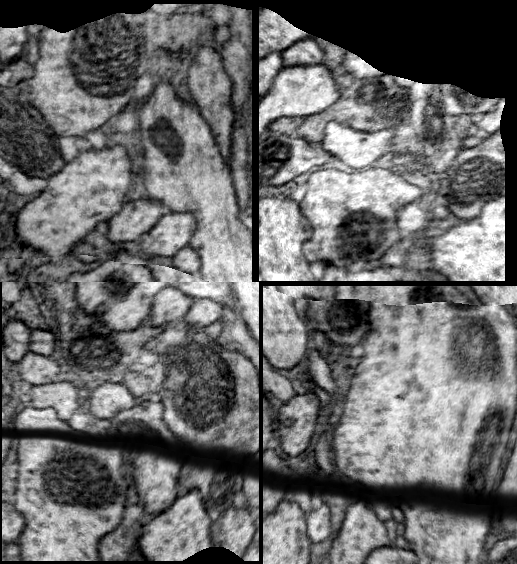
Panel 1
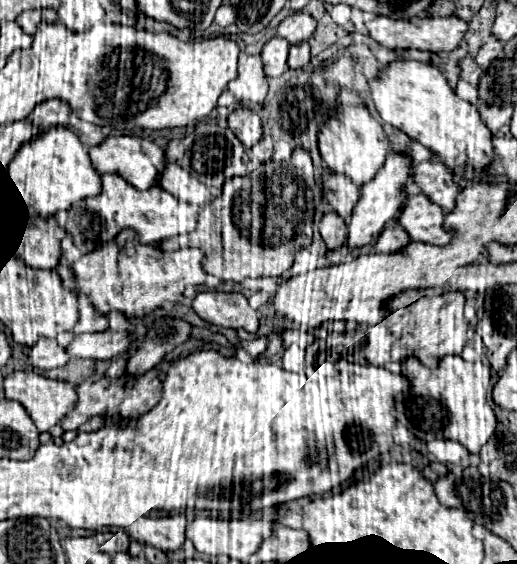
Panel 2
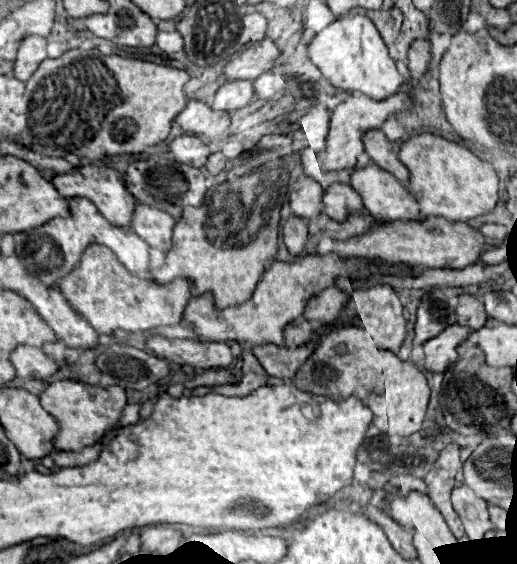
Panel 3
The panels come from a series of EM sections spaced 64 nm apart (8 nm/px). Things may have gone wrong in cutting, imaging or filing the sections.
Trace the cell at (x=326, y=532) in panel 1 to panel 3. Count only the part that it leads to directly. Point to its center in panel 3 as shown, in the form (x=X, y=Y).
(x=3, y=370)

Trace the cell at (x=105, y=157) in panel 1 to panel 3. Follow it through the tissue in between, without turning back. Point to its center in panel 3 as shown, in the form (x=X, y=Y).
(x=351, y=51)

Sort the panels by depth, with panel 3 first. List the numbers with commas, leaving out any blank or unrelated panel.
3, 2, 1

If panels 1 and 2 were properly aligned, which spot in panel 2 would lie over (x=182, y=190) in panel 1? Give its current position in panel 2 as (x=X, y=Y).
(x=461, y=229)

